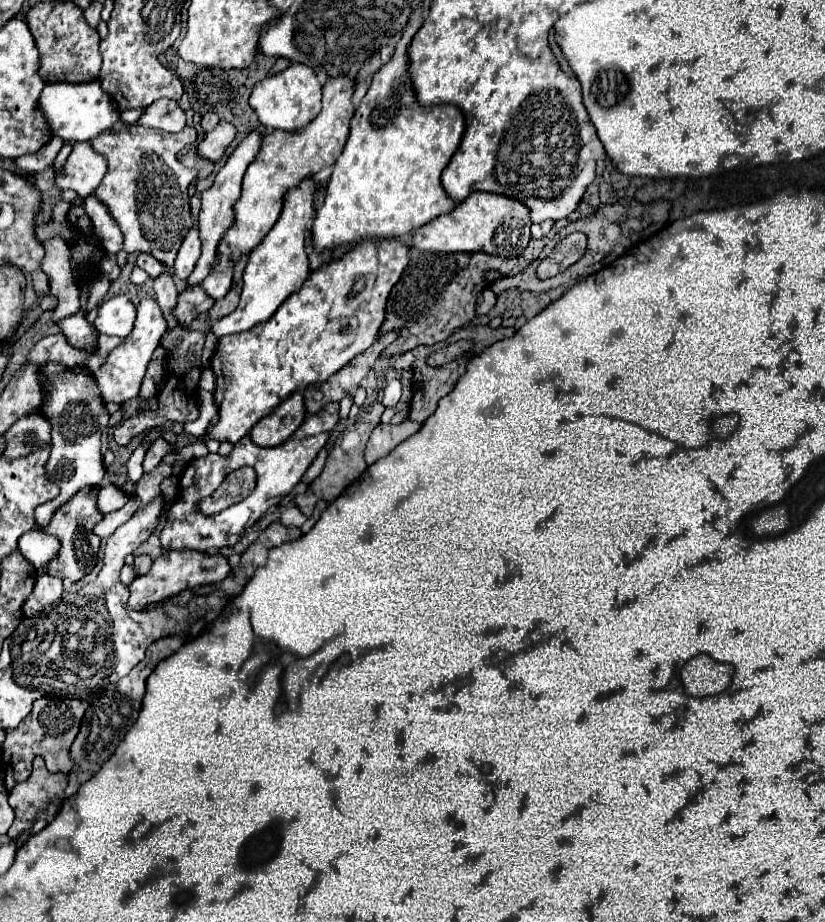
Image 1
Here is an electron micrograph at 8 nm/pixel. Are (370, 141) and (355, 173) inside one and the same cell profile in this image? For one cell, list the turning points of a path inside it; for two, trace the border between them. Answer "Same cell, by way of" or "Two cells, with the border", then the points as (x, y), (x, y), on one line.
Same cell, by way of (363, 155)

